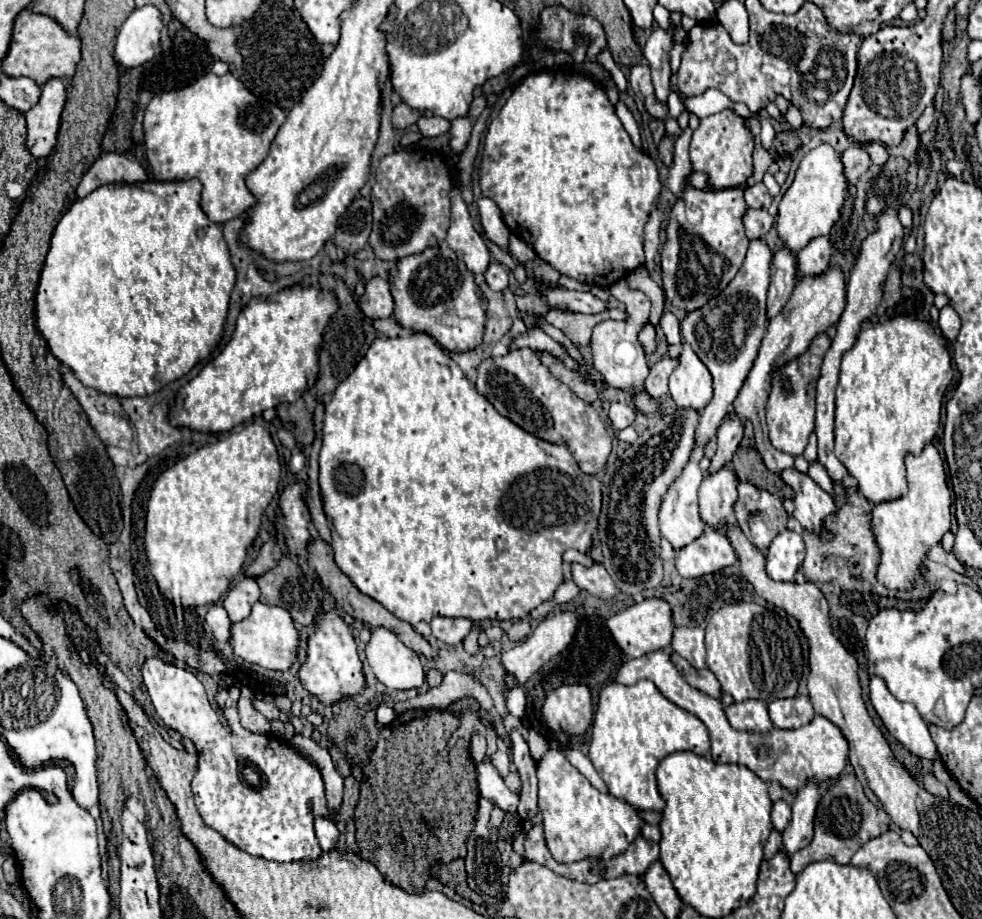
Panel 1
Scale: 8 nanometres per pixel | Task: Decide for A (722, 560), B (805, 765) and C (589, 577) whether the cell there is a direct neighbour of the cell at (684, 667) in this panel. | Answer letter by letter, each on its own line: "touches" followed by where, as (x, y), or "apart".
A: apart
B: touches (688, 682)
C: apart

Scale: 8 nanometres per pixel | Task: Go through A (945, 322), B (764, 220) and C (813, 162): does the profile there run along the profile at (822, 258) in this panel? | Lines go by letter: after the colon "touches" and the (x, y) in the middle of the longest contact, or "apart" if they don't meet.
A: apart
B: apart
C: touches (810, 241)

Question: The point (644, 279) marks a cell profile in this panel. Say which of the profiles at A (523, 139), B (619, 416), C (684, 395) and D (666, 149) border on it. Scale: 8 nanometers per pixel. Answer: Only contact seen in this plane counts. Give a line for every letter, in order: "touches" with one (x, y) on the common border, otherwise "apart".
A: touches (634, 270)
B: apart
C: apart
D: apart

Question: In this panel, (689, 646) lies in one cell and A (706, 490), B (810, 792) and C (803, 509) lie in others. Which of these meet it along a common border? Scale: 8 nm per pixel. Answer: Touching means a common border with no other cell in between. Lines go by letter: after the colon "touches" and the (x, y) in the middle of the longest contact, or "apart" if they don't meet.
A: apart
B: apart
C: apart

